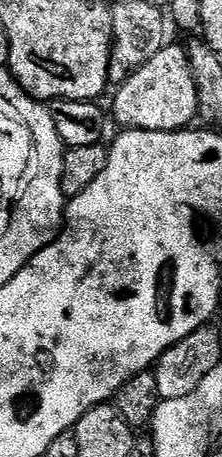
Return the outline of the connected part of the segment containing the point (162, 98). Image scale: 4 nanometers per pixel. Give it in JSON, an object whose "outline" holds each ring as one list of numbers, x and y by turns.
{"outline":[[172,42,167,43,164,48,159,50,158,54,153,55,148,62,144,63,144,66,141,66,127,81,124,83,117,85,116,91,118,92,114,96,114,112,112,108,112,116,119,120,122,123,121,127,123,129,129,130,131,128,143,128,144,130,148,130,149,132,181,132,183,130,189,129,191,127,190,124,193,120,197,121,199,119,198,115,198,87,196,86,196,78,192,72,192,66,190,65,190,59,188,58,188,54,186,53,185,47,180,43,172,44]]}

